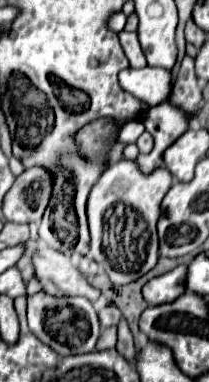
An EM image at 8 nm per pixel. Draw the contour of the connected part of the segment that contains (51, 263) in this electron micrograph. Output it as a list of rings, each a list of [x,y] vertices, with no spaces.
[[[39,247],[35,251],[33,269],[37,281],[41,283],[41,289],[47,295],[81,295],[89,301],[97,301],[101,295],[83,279],[81,271],[71,263],[69,257],[51,247]]]

